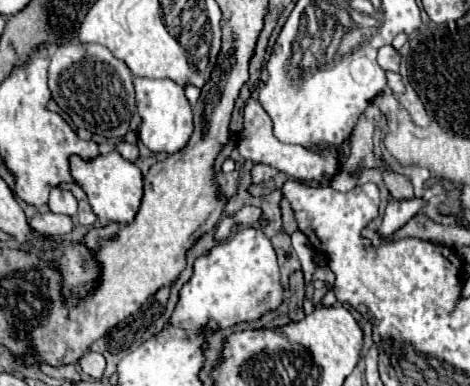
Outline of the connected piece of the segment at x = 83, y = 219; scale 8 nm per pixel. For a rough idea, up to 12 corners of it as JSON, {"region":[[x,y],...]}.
{"region":[[79,202],[77,220],[83,226],[95,224],[89,202]]}

